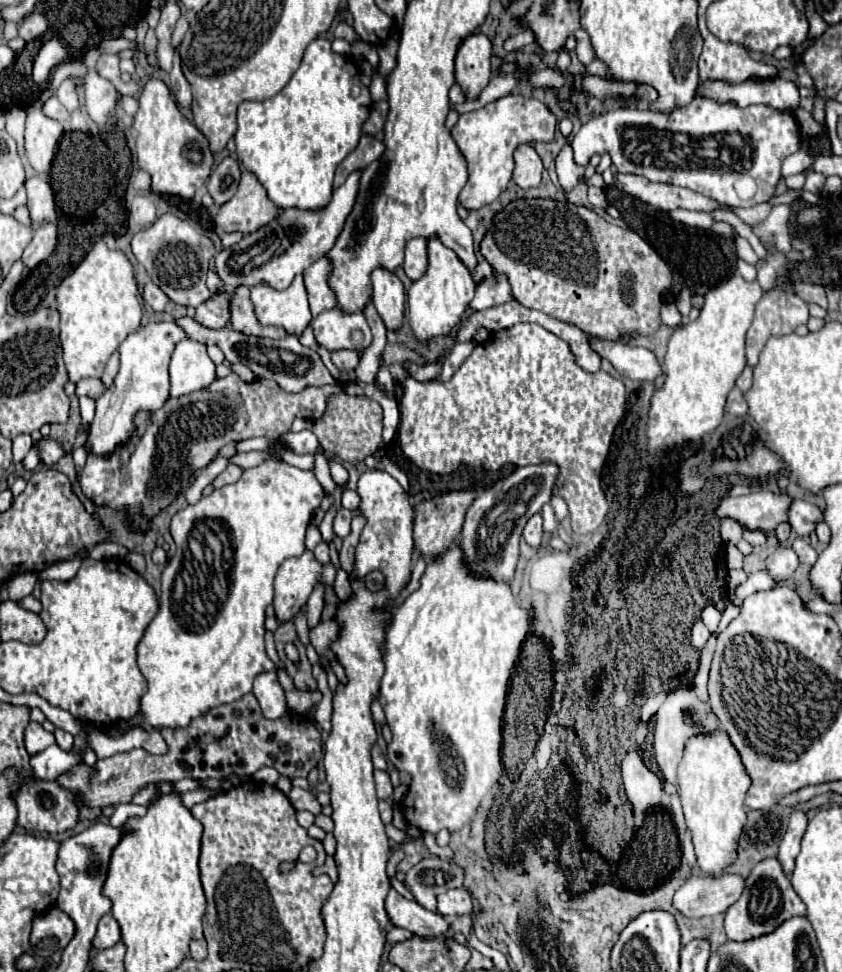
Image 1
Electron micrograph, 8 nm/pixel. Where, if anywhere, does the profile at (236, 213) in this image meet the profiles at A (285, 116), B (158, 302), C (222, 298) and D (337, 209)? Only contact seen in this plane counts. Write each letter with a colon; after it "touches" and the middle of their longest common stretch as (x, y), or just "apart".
A: touches (263, 187)
B: apart
C: apart
D: touches (263, 226)

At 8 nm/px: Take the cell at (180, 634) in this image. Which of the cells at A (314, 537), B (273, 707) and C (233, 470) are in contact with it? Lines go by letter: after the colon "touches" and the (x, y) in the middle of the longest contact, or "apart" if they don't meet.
A: touches (304, 539)
B: touches (258, 674)
C: touches (231, 483)

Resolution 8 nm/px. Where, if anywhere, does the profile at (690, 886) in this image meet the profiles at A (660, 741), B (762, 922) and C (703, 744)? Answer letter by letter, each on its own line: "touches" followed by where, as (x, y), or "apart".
A: apart
B: touches (740, 896)
C: touches (713, 878)

